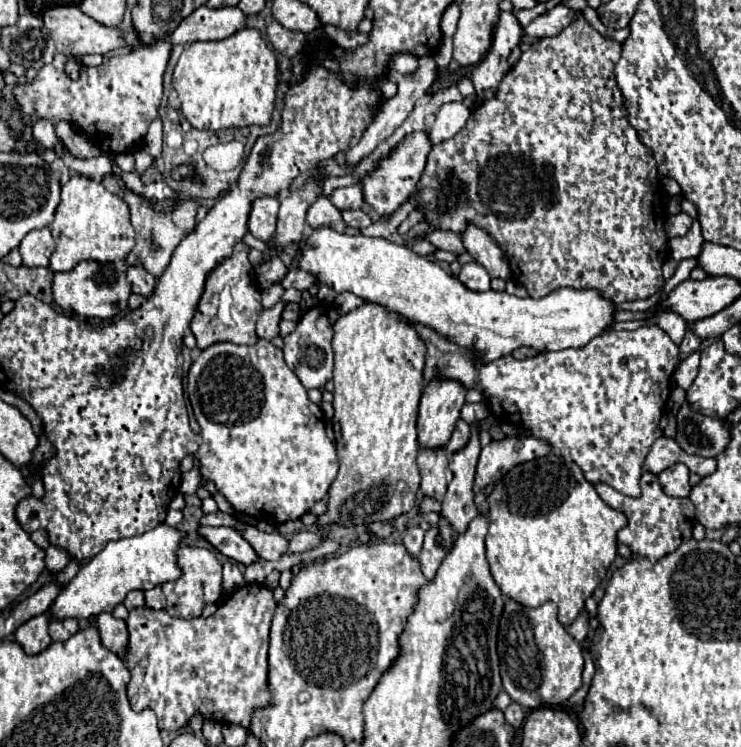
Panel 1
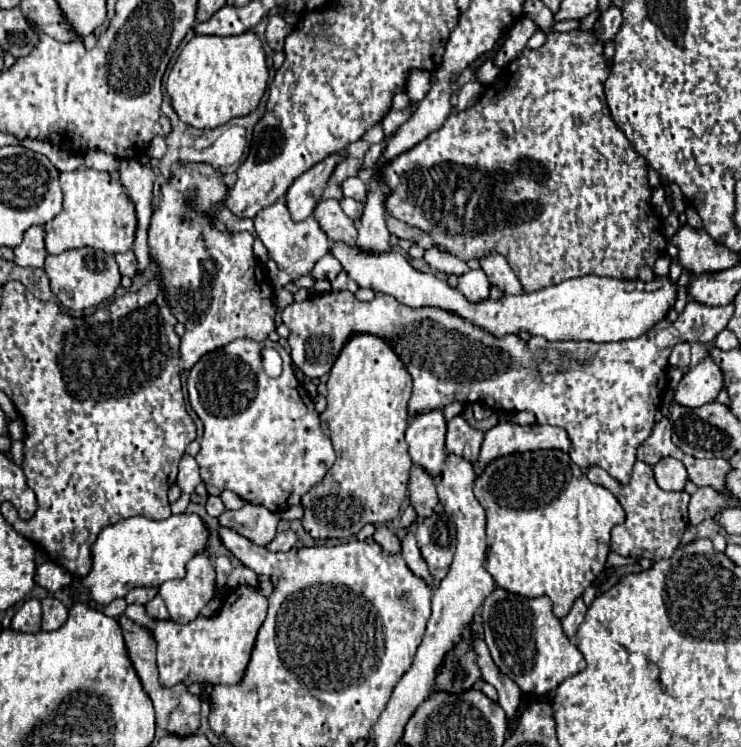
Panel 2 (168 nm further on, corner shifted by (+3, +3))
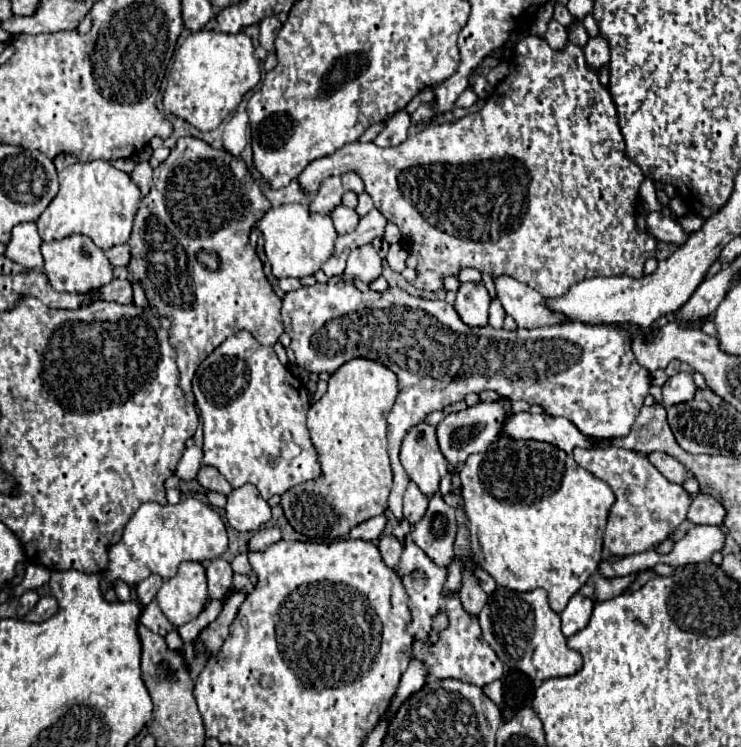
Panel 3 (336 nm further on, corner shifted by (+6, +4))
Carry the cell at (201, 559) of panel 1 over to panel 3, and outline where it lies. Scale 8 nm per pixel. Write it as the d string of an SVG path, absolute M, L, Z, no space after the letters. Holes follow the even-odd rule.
M183 562L177 576L165 580L157 592L159 608L173 626L195 620L205 608L207 600L205 568L199 562Z

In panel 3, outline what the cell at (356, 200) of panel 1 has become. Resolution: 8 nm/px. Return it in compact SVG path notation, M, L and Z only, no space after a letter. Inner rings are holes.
M345 172L345 174L341 174L341 180L343 180L343 188L345 190L353 190L355 194L361 194L363 192L363 180L361 180L359 174Z

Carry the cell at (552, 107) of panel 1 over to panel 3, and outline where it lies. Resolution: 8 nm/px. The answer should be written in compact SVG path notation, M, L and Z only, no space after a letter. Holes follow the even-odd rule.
M527 36L523 38L515 48L515 60L513 60L513 72L509 64L509 76L495 88L493 96L485 102L485 106L475 112L467 114L461 120L455 122L437 122L433 126L427 126L423 130L413 132L405 142L391 148L375 146L373 142L361 144L351 142L345 144L341 150L337 150L331 156L323 156L313 160L297 178L305 192L315 194L321 186L321 182L329 176L341 176L347 170L359 174L365 178L365 190L375 202L375 208L391 222L395 222L403 234L403 240L411 254L417 256L417 276L411 282L417 290L441 290L443 280L447 276L455 276L461 268L477 268L483 274L489 274L493 278L499 276L511 276L529 288L535 288L545 298L561 298L569 292L569 288L585 278L595 276L631 276L641 278L643 266L647 258L655 256L657 240L649 238L649 234L641 232L635 224L635 206L639 202L639 186L643 182L643 172L639 166L625 156L625 140L619 128L619 116L615 110L615 104L611 100L611 94L607 88L599 84L599 76L595 70L591 70L585 62L583 48L575 44L567 44L563 50L553 50L543 38L539 36Z

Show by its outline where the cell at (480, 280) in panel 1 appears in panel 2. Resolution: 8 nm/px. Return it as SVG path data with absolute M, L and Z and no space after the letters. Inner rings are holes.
M476 269L476 271L468 271L464 275L458 277L458 289L464 293L466 299L486 299L488 297L488 291L490 291L490 283L484 275L482 269Z

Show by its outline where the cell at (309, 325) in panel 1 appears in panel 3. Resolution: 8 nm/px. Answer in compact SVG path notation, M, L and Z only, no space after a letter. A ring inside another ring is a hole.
M339 280L337 284L315 284L315 286L303 286L295 292L287 292L285 298L283 298L283 308L281 308L281 316L283 316L283 324L285 324L285 332L291 336L291 350L295 352L295 358L297 358L297 364L301 368L305 368L307 372L329 372L333 374L337 368L341 368L345 362L353 360L353 358L367 358L367 360L375 360L379 364L383 364L385 368L389 368L397 378L399 378L399 394L397 394L397 400L387 417L387 438L388 438L388 454L391 458L391 468L393 468L393 490L391 490L391 496L389 496L389 510L393 512L393 516L397 518L397 522L403 520L403 512L401 512L401 500L403 500L403 494L405 494L405 488L409 484L409 476L405 474L401 462L399 462L399 448L401 448L401 442L405 438L405 434L409 432L409 428L413 428L415 424L423 422L425 416L433 410L443 410L445 406L453 404L453 402L459 402L463 400L469 392L483 392L483 390L495 390L497 394L509 398L509 400L525 400L529 404L541 404L545 408L547 414L551 416L565 416L569 418L583 434L591 436L597 446L603 446L605 442L609 442L609 438L617 438L617 436L625 436L629 434L635 418L637 418L637 410L641 410L643 406L643 400L645 396L649 394L649 372L635 360L633 352L631 352L631 346L629 346L629 334L621 328L613 328L613 326L589 326L589 324L581 324L581 322L567 322L567 324L557 324L557 326L545 326L545 328L535 328L535 330L525 330L525 338L521 338L515 332L507 332L507 330L495 330L491 326L485 326L485 328L471 328L471 326L465 326L459 318L459 314L455 312L455 308L447 302L441 302L441 300L423 300L419 296L411 296L407 294L405 290L401 288L389 288L385 292L373 292L373 290L357 290L353 284L349 282L343 282Z

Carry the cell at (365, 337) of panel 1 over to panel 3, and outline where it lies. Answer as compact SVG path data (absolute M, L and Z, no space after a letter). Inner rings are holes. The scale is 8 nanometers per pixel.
M355 358L331 378L327 392L311 404L307 428L319 454L321 476L289 488L281 506L289 524L307 538L335 540L387 510L393 474L387 454L387 414L397 398L397 376L377 362Z

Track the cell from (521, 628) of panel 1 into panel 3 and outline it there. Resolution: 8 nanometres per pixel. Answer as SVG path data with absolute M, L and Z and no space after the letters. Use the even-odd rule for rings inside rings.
M497 588L479 612L479 624L483 628L483 638L493 646L505 666L525 672L535 682L571 676L583 666L581 654L567 648L565 636L561 634L561 618L549 608L547 592L543 588L531 592Z

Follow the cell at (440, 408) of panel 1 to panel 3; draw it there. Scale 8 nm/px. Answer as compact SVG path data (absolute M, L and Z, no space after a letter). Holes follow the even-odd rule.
M425 422L413 426L401 444L399 458L409 478L425 496L439 492L439 480L449 462L439 450L433 426Z

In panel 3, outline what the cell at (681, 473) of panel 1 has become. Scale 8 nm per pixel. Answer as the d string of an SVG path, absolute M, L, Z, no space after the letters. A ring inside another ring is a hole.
M651 452L647 458L669 482L675 482L675 484L683 484L685 482L685 478L687 478L685 466L681 462L677 462L675 458L671 458L669 454L665 454L665 452Z

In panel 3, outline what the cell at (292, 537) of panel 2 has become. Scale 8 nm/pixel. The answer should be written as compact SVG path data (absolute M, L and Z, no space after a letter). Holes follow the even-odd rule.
M265 528L265 530L255 532L255 536L247 542L247 550L249 552L263 552L265 548L269 548L277 540L281 540L279 528Z

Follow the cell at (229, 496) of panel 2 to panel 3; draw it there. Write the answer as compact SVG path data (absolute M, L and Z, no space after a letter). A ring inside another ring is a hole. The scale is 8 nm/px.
M203 464L203 466L199 468L197 482L199 482L205 490L217 490L217 492L221 492L221 494L225 494L225 496L233 490L231 484L219 474L219 470L213 468L213 466L207 466L207 464Z

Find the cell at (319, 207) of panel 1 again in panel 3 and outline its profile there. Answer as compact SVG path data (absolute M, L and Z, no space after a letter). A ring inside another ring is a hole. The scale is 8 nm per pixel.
M337 206L337 210L333 210L333 214L331 214L331 220L333 220L335 230L339 234L347 234L347 232L353 232L357 228L359 216L357 216L357 212L353 208Z

